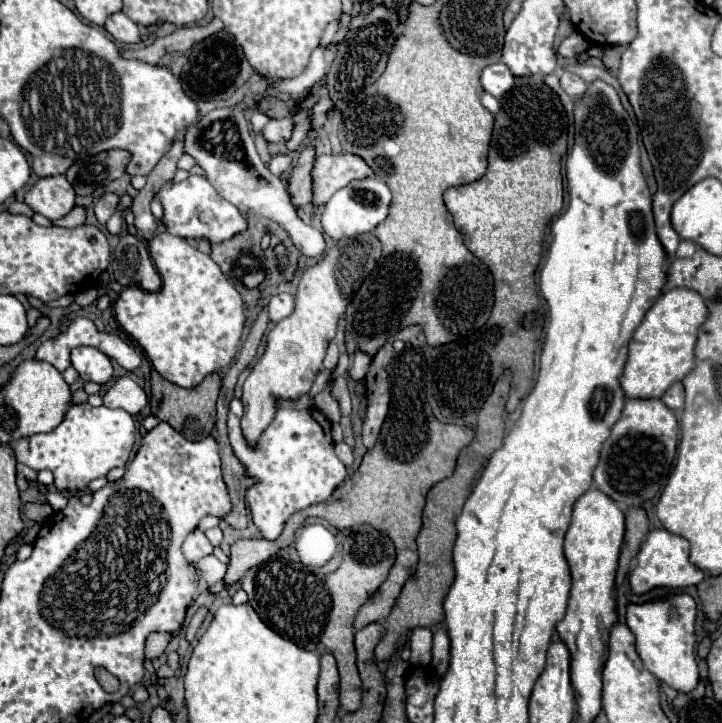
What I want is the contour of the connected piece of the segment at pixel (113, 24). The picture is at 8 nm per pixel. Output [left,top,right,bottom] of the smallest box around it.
[103,12,141,44]

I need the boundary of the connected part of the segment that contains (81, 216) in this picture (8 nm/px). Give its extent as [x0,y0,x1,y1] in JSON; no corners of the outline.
[53,206,85,228]

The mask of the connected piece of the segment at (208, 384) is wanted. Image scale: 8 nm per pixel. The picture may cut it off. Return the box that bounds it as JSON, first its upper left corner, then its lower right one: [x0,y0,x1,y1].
[151,370,221,440]

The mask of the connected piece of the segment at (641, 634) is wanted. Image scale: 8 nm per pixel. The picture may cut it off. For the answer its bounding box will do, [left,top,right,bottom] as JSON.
[627,594,699,692]

